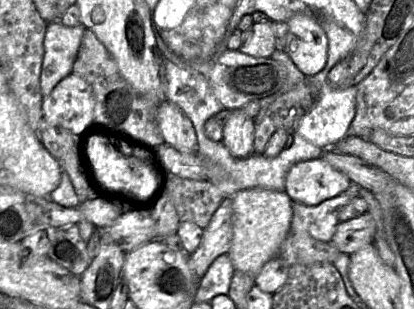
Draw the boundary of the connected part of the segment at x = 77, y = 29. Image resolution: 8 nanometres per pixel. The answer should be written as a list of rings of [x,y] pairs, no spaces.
[[[58,20],[47,24],[40,73],[43,97],[49,95],[60,80],[72,73],[85,29],[82,24],[67,27]]]

